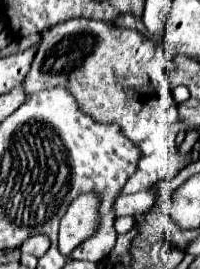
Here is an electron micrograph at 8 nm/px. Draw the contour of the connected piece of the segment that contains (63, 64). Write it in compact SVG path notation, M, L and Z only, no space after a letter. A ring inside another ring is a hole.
M89 18L67 20L43 32L29 76L23 80L23 92L31 96L45 88L67 88L85 114L97 122L119 124L129 140L139 142L145 138L143 124L155 122L153 118L147 120L149 114L143 110L143 102L151 94L143 90L149 78L141 72L141 60L151 56L153 42L137 30L111 28L105 22Z

